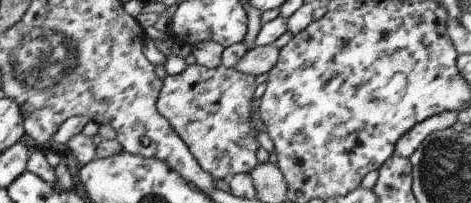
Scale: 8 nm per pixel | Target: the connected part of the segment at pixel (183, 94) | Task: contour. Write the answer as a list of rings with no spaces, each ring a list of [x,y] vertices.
[[[195,63],[185,66],[181,72],[168,74],[162,80],[156,102],[159,114],[169,121],[171,128],[181,137],[191,154],[197,159],[199,166],[209,172],[213,179],[229,180],[233,175],[249,173],[258,164],[255,153],[260,147],[256,137],[259,131],[251,124],[251,114],[255,111],[253,93],[256,86],[256,77],[225,68],[222,64],[210,69]]]

